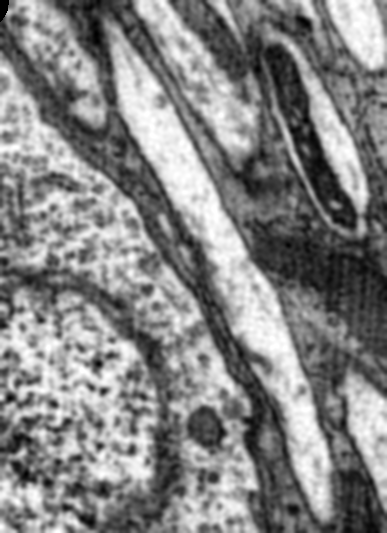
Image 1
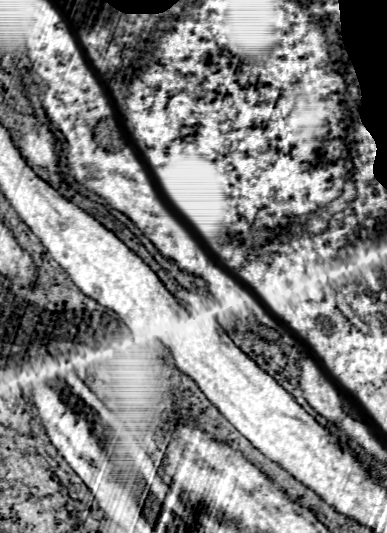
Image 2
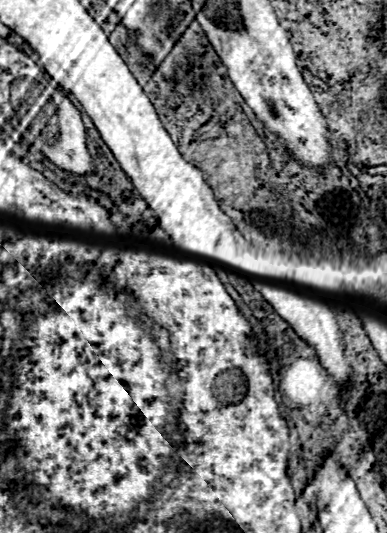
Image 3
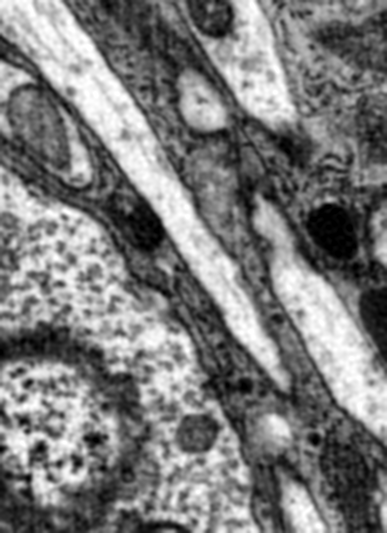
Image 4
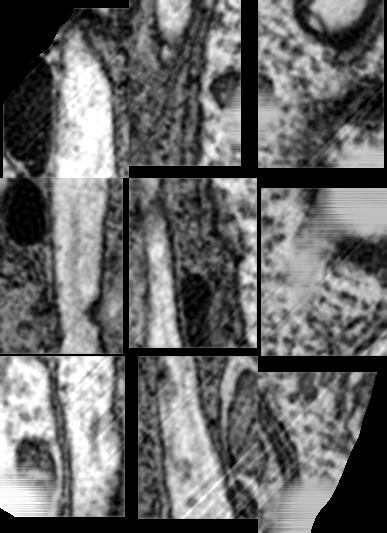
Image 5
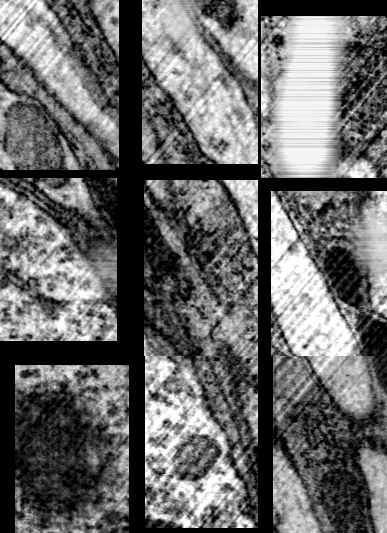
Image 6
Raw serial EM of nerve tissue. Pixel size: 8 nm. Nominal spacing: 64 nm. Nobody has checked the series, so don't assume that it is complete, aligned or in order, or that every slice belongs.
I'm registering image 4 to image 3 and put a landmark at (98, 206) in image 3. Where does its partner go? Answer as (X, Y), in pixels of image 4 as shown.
(98, 207)

